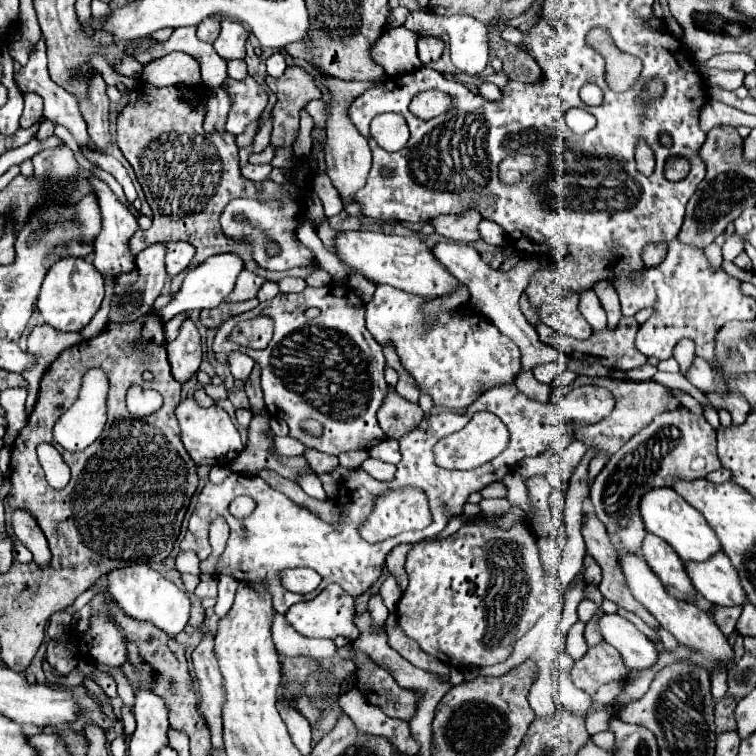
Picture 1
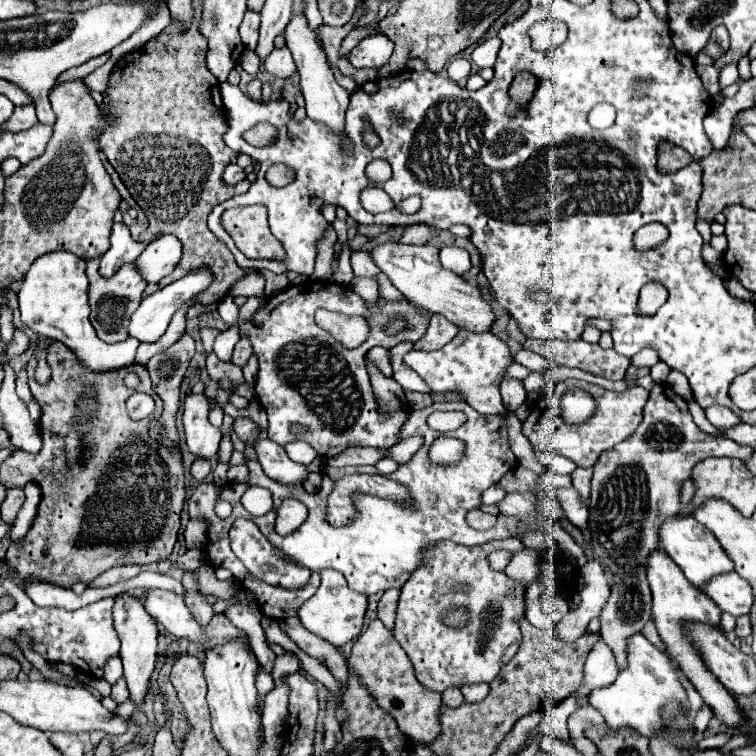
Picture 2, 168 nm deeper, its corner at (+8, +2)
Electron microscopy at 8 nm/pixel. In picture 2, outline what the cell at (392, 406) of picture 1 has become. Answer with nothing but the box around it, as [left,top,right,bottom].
[366,356,406,412]

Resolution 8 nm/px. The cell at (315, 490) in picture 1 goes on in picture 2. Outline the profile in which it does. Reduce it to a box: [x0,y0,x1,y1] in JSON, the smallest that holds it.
[254,438,308,484]

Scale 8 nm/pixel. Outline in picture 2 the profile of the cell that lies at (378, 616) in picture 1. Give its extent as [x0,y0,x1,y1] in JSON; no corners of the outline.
[348,620,442,744]

